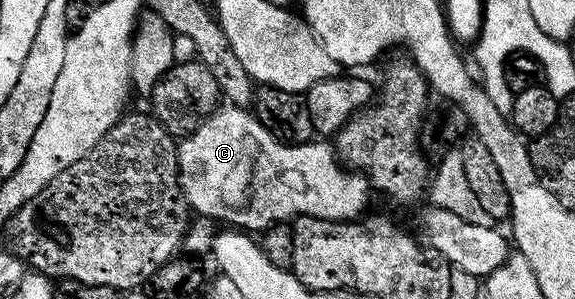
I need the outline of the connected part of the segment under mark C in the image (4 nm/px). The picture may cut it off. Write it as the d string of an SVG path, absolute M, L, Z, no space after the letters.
M221 105L177 145L182 196L197 215L211 216L244 232L263 232L274 222L301 216L355 220L365 213L369 180L341 165L336 150L324 142L313 140L300 146L277 142L255 113Z

